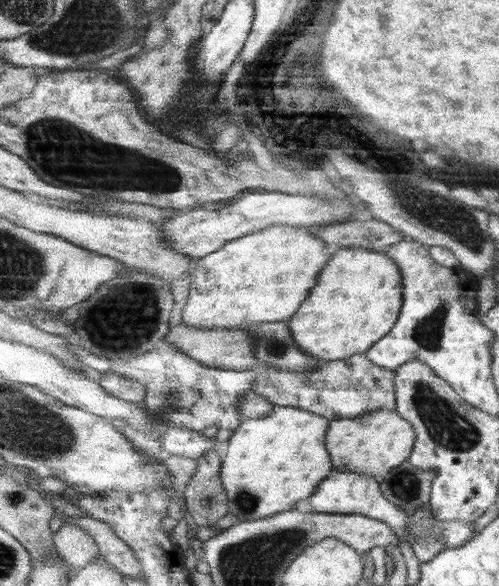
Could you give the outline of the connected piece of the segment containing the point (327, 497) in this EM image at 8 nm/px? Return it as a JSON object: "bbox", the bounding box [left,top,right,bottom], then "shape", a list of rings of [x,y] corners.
{"bbox":[309,470,409,538],"shape":[[[334,470],[309,497],[313,512],[327,514],[363,514],[377,518],[391,526],[391,530],[400,538],[406,538],[406,526],[409,515],[399,506],[395,506],[381,492],[381,484],[373,476],[345,473]]]}

